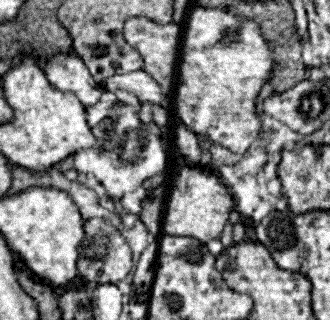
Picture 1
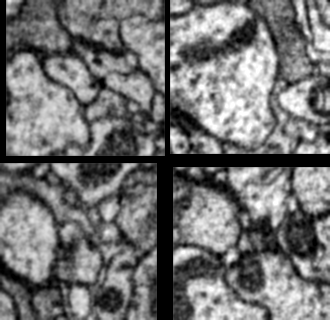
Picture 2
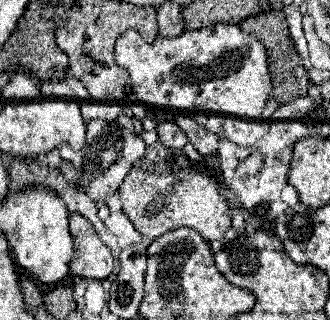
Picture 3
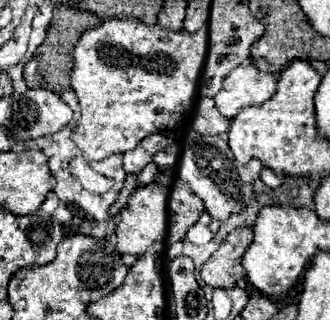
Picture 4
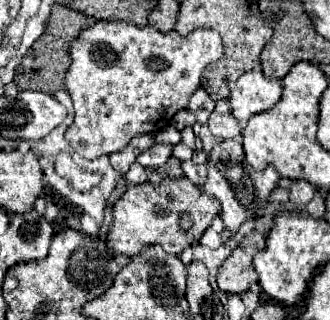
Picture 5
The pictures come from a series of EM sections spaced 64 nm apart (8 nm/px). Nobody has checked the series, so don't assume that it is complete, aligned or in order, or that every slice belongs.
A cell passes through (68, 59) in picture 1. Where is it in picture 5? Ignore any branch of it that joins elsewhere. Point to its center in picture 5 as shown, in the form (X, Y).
(252, 94)

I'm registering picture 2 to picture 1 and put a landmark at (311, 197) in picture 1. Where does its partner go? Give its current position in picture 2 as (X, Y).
(322, 199)

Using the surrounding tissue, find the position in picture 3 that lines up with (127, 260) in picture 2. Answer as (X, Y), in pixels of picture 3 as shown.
(138, 247)

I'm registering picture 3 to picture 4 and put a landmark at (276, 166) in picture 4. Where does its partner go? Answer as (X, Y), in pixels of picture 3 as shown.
(43, 154)

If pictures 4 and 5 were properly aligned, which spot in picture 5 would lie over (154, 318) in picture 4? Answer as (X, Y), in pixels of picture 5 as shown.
(141, 317)

